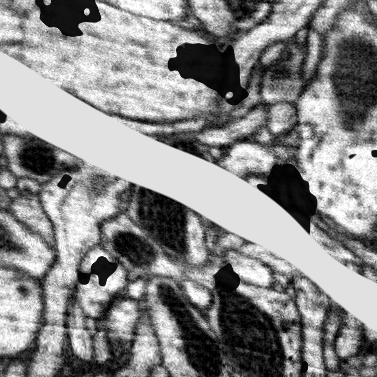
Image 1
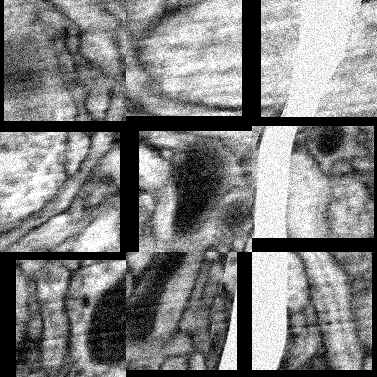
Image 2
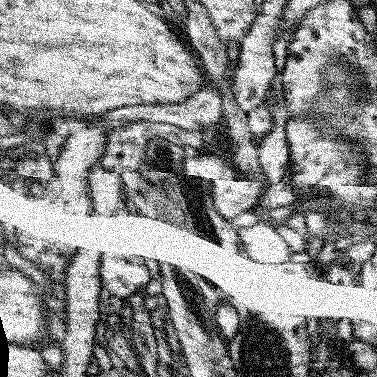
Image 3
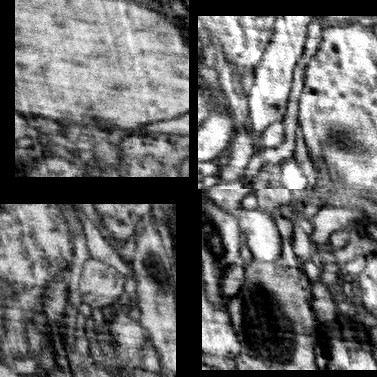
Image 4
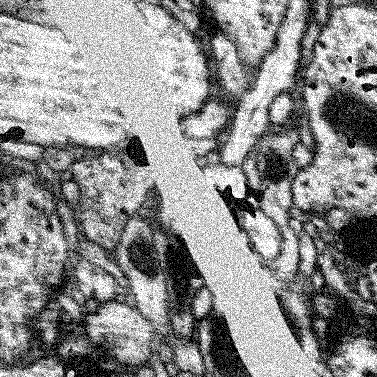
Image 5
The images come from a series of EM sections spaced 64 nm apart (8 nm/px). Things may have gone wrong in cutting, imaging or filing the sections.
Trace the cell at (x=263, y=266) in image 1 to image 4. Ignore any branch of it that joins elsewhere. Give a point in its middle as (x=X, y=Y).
(x=261, y=234)

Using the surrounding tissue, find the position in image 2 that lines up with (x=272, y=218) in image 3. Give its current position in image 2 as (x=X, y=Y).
(x=96, y=204)

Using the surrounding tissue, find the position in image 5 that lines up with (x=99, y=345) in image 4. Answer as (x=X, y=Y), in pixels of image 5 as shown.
(x=97, y=338)

